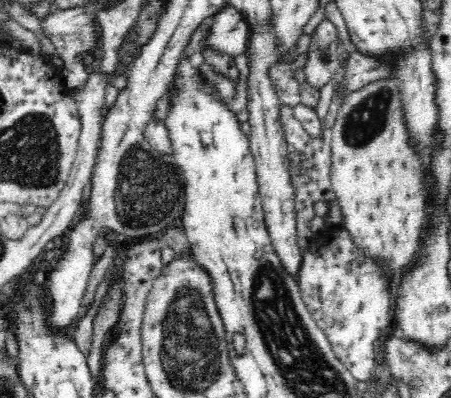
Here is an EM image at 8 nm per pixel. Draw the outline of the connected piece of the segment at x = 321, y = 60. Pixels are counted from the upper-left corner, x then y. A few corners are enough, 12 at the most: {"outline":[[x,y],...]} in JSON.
{"outline":[[325,18],[310,34],[302,70],[320,89],[338,68],[338,32]]}

